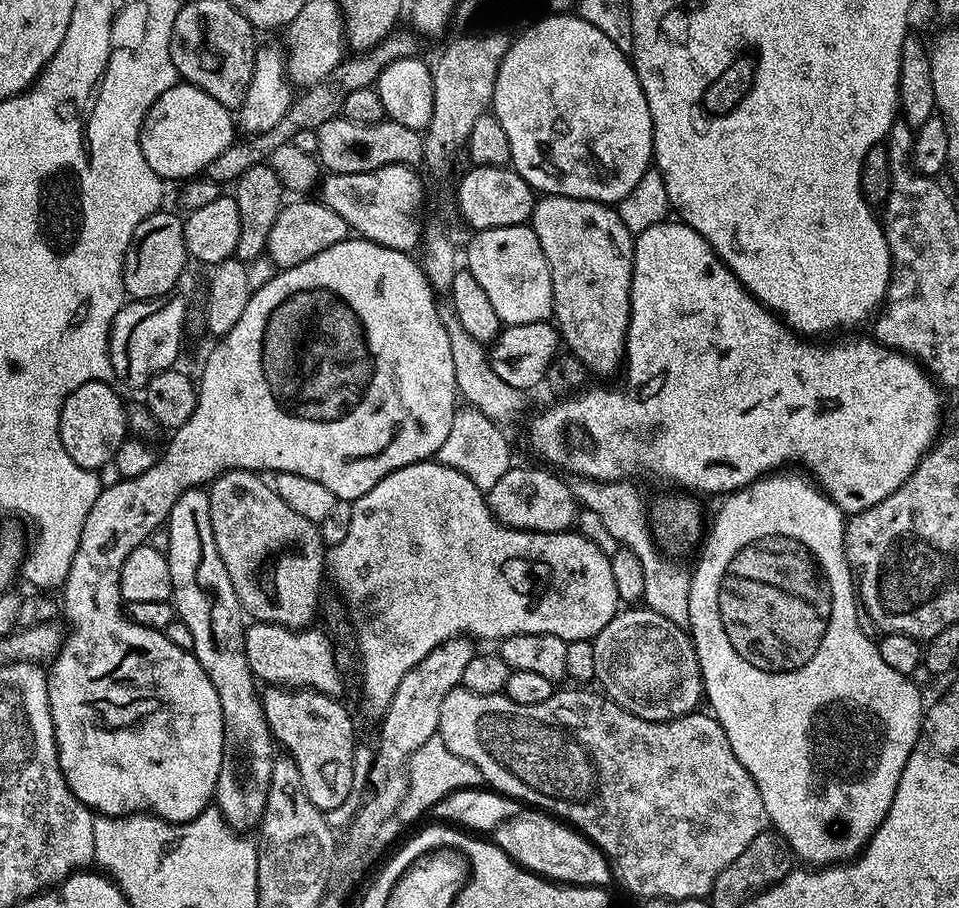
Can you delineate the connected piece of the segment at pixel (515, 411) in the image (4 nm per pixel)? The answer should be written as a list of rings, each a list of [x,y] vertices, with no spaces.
[[[441,299],[436,309],[438,318],[442,318],[442,326],[446,326],[446,338],[450,338],[450,350],[454,354],[454,378],[457,393],[496,425],[506,425],[507,420],[514,419],[523,410],[525,389],[509,386],[506,382],[502,382],[502,378],[498,378],[498,374],[494,374],[494,366],[490,366],[485,345],[479,344],[462,327],[462,322],[458,322],[458,314],[449,299]]]

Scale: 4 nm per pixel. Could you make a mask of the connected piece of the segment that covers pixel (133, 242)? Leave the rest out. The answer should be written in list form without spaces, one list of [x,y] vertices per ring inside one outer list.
[[[167,210],[150,214],[150,218],[138,222],[138,230],[134,230],[134,238],[130,238],[130,246],[124,255],[124,291],[132,300],[158,300],[162,296],[175,293],[176,283],[187,264],[190,264],[190,257],[186,250],[183,219]]]

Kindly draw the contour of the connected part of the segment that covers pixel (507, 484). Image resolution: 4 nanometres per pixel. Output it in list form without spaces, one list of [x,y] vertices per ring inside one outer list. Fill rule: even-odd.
[[[512,466],[495,483],[494,487],[486,492],[486,502],[490,506],[490,510],[506,527],[520,528],[523,532],[566,532],[577,523],[578,501],[572,492],[572,484],[564,481],[567,479],[563,475],[557,474],[547,467],[544,468]]]

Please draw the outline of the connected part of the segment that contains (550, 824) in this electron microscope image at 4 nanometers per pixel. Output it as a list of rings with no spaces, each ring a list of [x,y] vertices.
[[[521,811],[497,827],[492,838],[520,867],[553,882],[603,888],[613,883],[612,868],[604,853],[586,836],[547,813]]]

